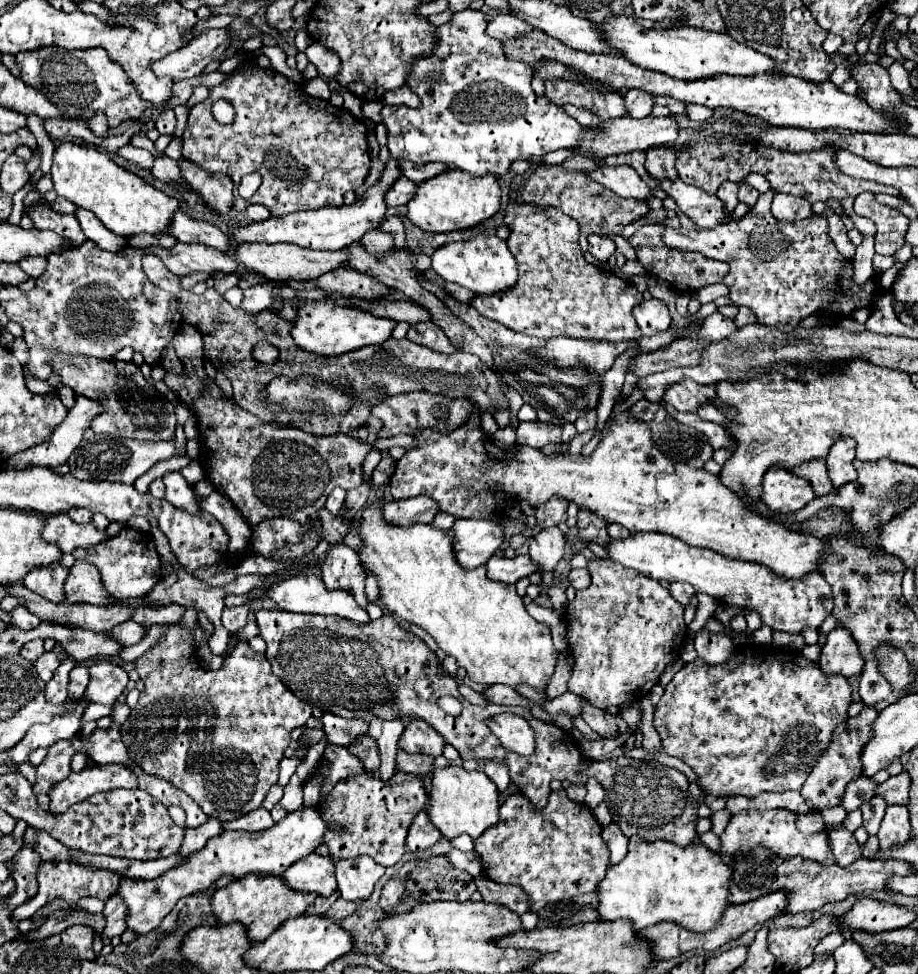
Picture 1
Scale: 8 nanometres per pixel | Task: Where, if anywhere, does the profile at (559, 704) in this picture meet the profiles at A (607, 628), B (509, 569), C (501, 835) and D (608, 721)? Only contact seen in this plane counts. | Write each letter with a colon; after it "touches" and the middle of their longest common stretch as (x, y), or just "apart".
A: touches (574, 693)
B: apart
C: apart
D: touches (581, 706)

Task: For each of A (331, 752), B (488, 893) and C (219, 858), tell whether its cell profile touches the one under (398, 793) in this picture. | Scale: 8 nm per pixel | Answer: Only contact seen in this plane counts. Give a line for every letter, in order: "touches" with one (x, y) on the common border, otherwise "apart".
A: touches (341, 780)
B: apart
C: touches (329, 821)

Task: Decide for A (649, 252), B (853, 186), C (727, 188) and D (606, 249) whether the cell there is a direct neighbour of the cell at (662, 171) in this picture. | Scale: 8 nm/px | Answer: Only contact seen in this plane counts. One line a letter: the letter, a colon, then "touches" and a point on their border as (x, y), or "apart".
A: apart
B: touches (675, 162)
C: apart
D: apart

